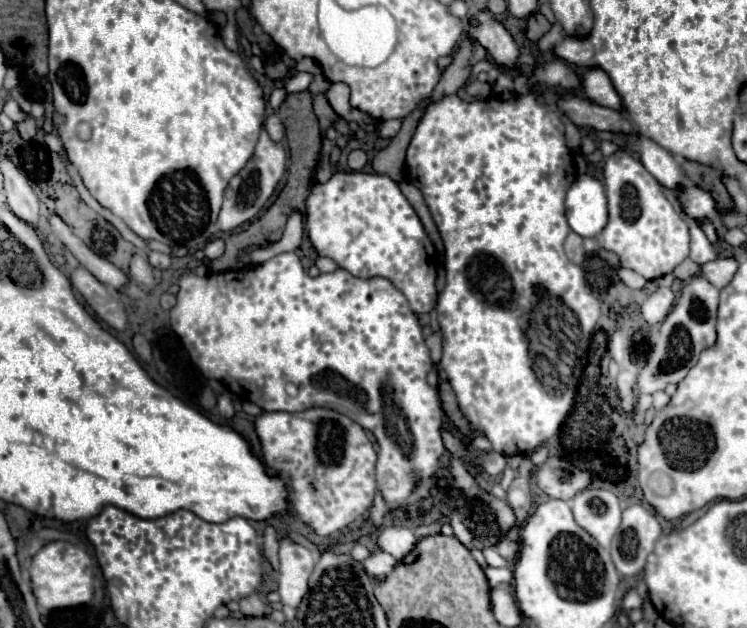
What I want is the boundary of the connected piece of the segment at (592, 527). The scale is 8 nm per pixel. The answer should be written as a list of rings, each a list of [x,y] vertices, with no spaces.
[[[584,489],[572,499],[576,523],[588,531],[602,547],[608,547],[612,535],[620,527],[620,501],[606,489]]]

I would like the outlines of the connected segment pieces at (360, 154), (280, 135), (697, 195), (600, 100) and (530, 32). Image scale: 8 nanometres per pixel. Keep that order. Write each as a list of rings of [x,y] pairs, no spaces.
[[[356,149],[356,151],[352,151],[348,155],[348,167],[352,171],[360,171],[366,165],[366,161],[368,161],[368,157],[366,157],[366,153],[362,149]]]
[[[268,115],[266,121],[264,121],[264,129],[268,131],[268,135],[270,135],[272,141],[278,143],[278,141],[284,139],[284,125],[282,125],[282,121],[280,121],[278,115]]]
[[[686,187],[684,199],[678,197],[678,201],[680,201],[684,213],[692,219],[712,219],[712,221],[722,219],[722,215],[714,207],[714,199],[698,187]]]
[[[592,67],[592,69],[586,69],[582,73],[582,89],[586,93],[586,97],[600,105],[600,107],[608,107],[608,109],[614,109],[614,111],[624,111],[622,109],[622,99],[620,95],[616,93],[608,73],[600,67]]]
[[[530,15],[528,17],[528,25],[526,25],[526,37],[530,41],[538,41],[542,35],[546,35],[550,31],[552,23],[548,19],[544,19],[544,15]]]

